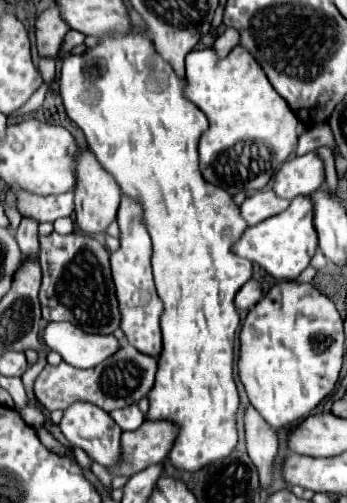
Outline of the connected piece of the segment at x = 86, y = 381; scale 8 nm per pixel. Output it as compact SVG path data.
M122 342L120 352L116 352L116 356L110 356L108 360L100 362L96 368L90 370L72 368L64 362L58 366L48 364L34 382L34 394L50 412L64 410L74 402L90 402L102 408L104 412L112 412L118 408L138 404L144 396L148 396L148 392L154 386L156 364L158 360L154 356L144 356L128 342Z

